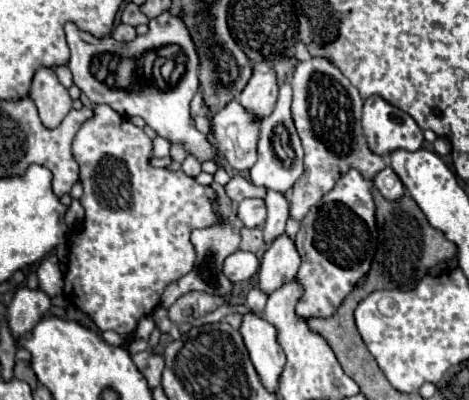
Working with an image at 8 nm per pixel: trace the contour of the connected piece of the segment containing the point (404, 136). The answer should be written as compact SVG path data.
M372 95L364 101L362 127L370 149L378 155L388 155L394 149L416 151L424 143L422 129L416 121L380 95Z

